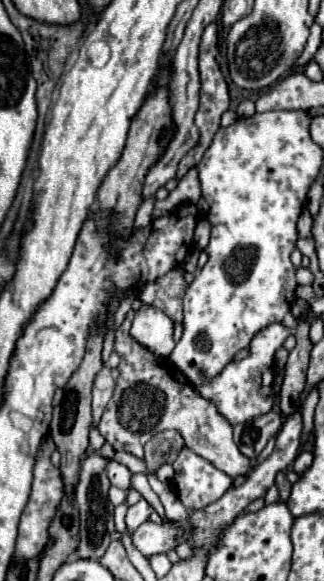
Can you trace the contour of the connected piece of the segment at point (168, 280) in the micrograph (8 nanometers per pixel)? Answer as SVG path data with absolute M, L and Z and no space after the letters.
M174 268L166 276L158 278L152 284L146 284L140 290L140 300L154 308L160 308L172 322L182 322L182 298L186 294L184 270Z

